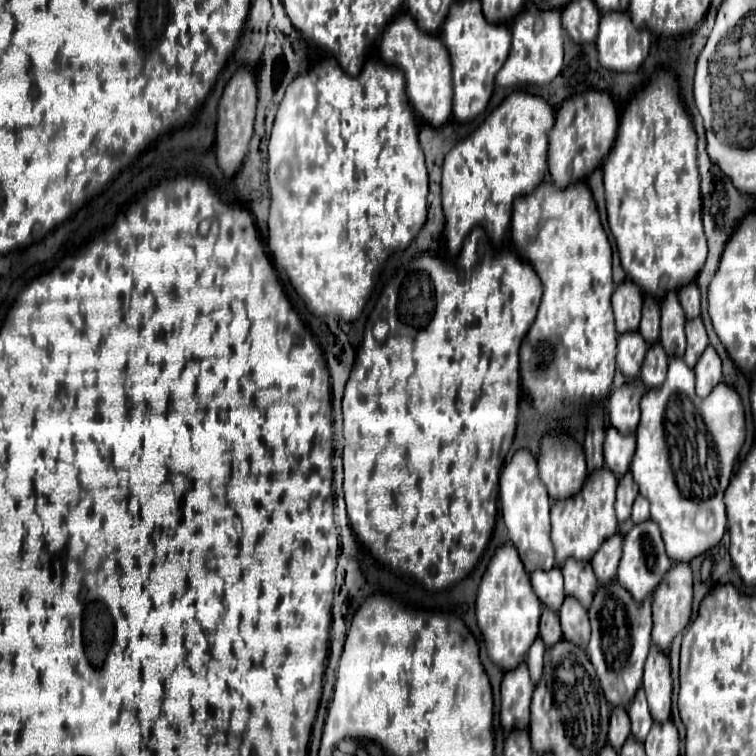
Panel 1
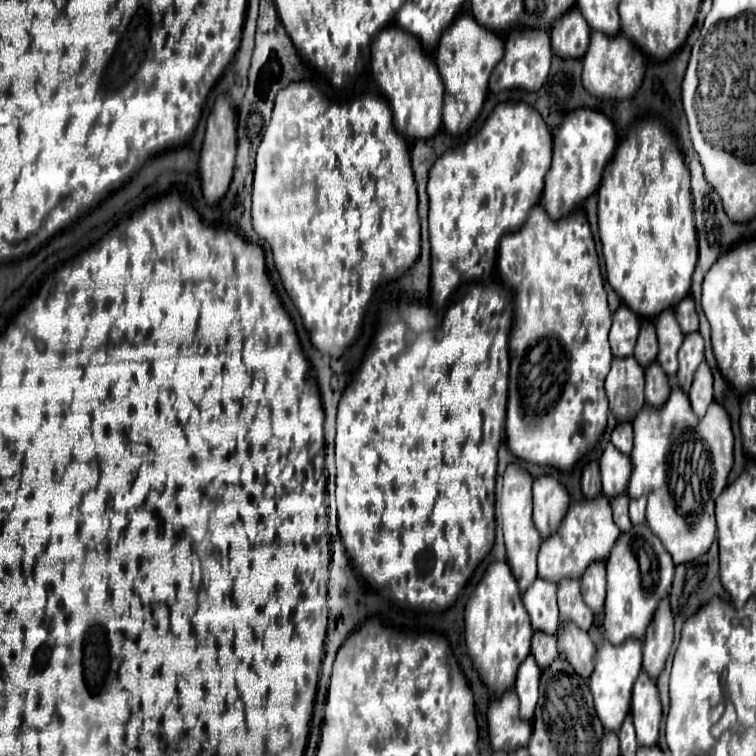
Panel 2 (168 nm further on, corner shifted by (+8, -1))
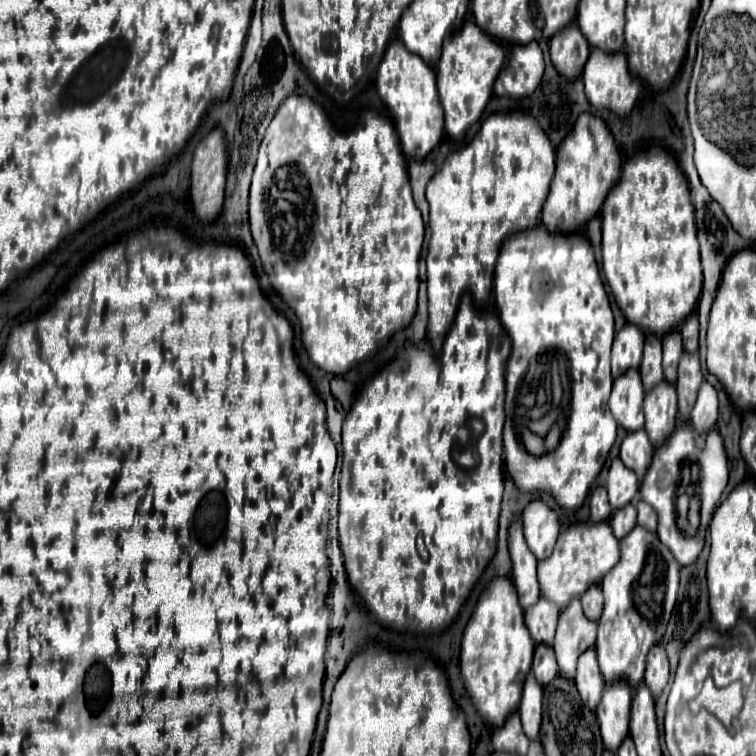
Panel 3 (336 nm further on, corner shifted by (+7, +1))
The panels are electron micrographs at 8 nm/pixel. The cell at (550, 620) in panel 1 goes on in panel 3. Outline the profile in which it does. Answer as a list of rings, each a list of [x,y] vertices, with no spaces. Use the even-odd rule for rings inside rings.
[[[536,646],[532,674],[534,674],[534,678],[538,678],[540,686],[546,686],[546,682],[552,682],[558,676],[558,664],[556,664],[552,648]]]

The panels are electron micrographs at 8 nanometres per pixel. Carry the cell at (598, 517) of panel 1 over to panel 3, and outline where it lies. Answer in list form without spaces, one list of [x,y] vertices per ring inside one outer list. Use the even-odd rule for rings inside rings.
[[[608,522],[572,524],[558,536],[552,556],[538,564],[540,594],[564,610],[572,598],[580,598],[592,584],[600,584],[602,578],[614,568],[618,558],[618,540]]]

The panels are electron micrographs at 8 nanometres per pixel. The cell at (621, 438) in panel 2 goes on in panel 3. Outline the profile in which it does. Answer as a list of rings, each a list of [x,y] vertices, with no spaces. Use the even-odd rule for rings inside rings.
[[[644,430],[630,432],[620,446],[620,460],[626,464],[626,468],[636,472],[640,482],[652,462],[652,456],[654,456],[654,448]]]

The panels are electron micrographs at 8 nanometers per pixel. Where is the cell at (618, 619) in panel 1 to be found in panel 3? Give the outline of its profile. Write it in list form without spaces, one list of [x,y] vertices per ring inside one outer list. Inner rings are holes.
[[[626,682],[606,686],[602,702],[596,712],[606,750],[616,752],[618,746],[622,744],[622,738],[626,738],[630,720],[630,702],[632,702],[632,690]]]

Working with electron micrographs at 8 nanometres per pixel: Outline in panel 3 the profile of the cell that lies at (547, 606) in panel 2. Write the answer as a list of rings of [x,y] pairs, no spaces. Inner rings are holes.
[[[540,598],[526,612],[526,626],[530,630],[530,636],[532,636],[534,644],[552,646],[558,616],[560,616],[560,610],[552,602],[548,602],[546,598]]]

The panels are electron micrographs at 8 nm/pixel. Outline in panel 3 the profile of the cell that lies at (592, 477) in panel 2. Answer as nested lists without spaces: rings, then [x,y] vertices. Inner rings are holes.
[[[596,488],[590,496],[590,520],[592,522],[606,522],[612,514],[612,508],[608,504],[606,488]]]

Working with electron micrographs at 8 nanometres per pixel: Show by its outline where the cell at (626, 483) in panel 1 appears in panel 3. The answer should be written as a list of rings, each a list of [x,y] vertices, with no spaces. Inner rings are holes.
[[[628,504],[620,510],[616,510],[610,518],[610,526],[614,530],[614,536],[618,540],[622,540],[626,534],[630,534],[630,530],[636,526],[636,510],[634,504]]]

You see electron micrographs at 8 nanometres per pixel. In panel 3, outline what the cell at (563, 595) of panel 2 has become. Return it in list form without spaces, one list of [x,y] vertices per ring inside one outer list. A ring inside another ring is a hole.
[[[574,598],[566,610],[562,610],[554,640],[554,654],[560,674],[574,680],[578,658],[596,646],[596,622],[588,620],[582,612],[580,600]]]

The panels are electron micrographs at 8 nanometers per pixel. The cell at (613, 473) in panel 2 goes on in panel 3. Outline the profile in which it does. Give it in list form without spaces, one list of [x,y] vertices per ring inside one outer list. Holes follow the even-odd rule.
[[[620,458],[612,460],[610,464],[606,490],[608,490],[612,510],[618,510],[618,506],[630,504],[638,494],[638,478],[630,468],[622,464]]]

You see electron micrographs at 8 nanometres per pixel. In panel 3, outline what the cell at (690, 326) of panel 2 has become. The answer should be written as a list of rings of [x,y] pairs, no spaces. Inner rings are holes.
[[[690,316],[682,326],[680,334],[684,340],[684,350],[686,352],[696,352],[698,350],[698,318]]]

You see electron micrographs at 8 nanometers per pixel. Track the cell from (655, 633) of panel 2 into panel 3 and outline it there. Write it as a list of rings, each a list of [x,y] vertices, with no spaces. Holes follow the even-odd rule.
[[[654,646],[648,654],[644,684],[650,688],[654,698],[658,698],[668,684],[668,656],[662,646]]]

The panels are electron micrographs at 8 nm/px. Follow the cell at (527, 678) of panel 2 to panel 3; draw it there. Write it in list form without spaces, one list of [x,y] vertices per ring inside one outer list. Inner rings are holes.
[[[528,674],[518,714],[522,718],[526,736],[530,740],[538,740],[540,726],[542,726],[542,686],[536,682],[534,674]]]

